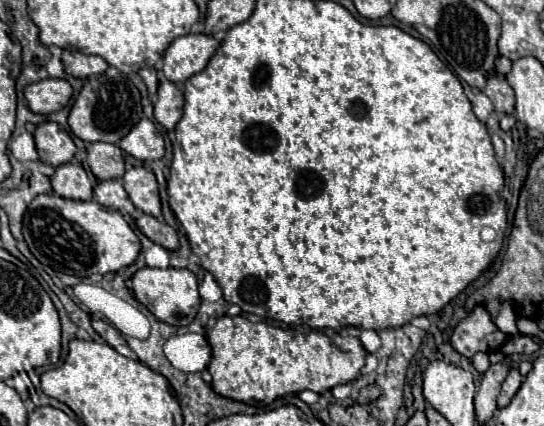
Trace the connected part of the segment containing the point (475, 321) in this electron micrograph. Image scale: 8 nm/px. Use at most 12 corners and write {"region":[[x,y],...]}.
{"region":[[477,306],[457,324],[451,346],[473,358],[501,350],[509,336]]}

